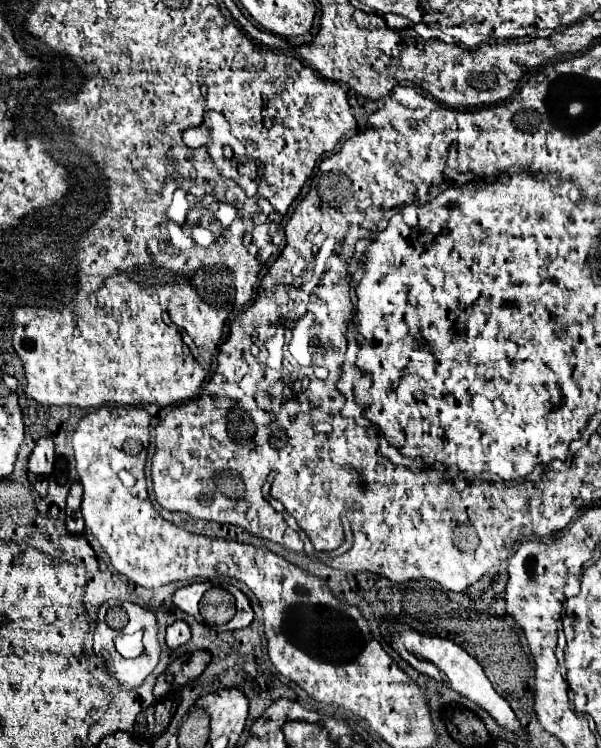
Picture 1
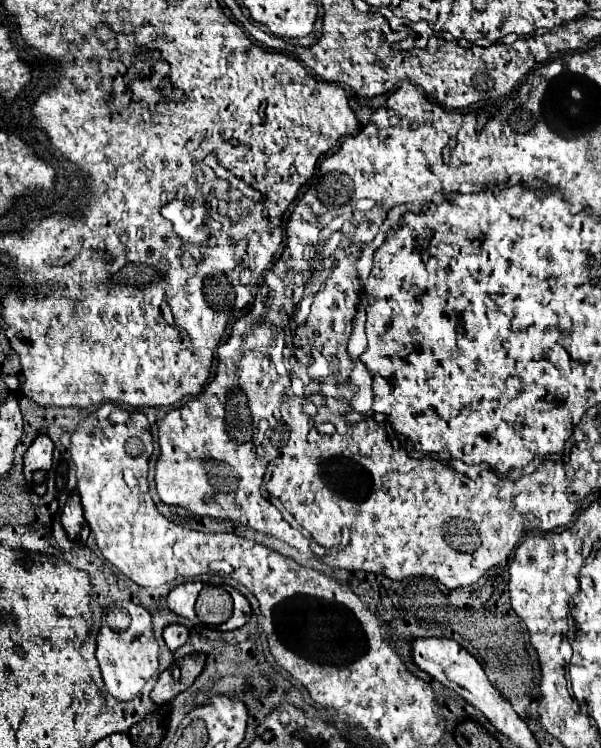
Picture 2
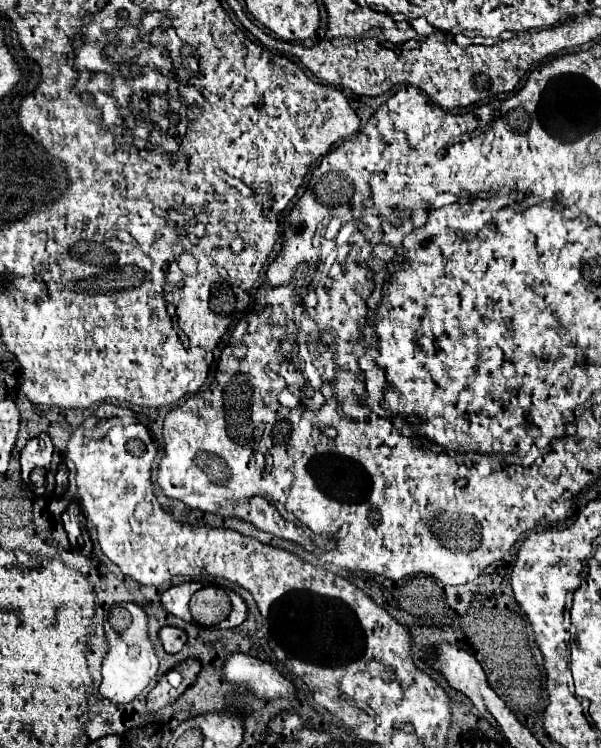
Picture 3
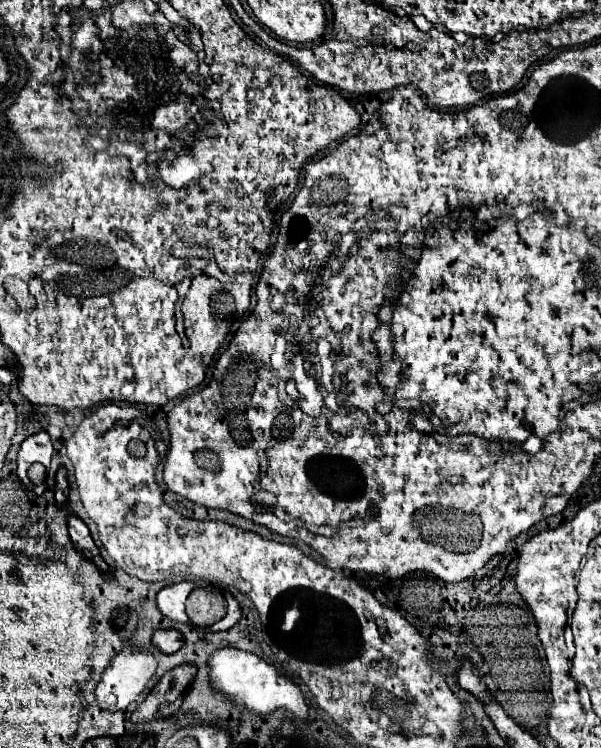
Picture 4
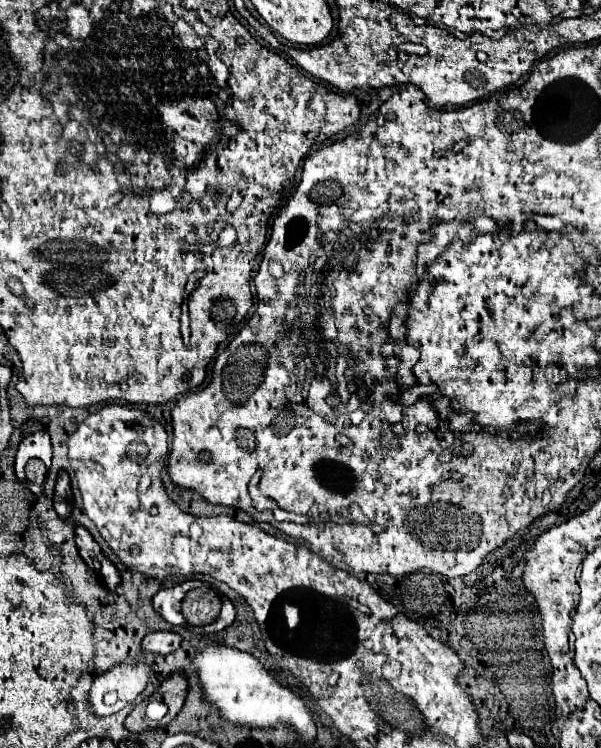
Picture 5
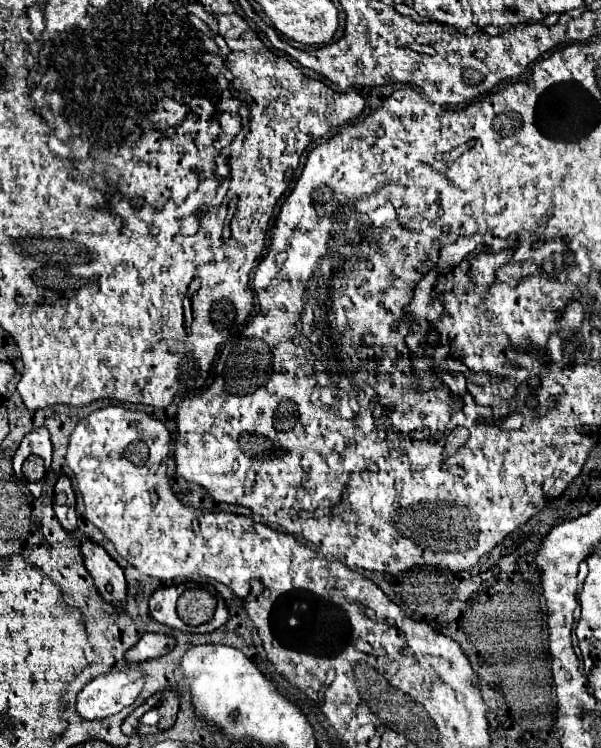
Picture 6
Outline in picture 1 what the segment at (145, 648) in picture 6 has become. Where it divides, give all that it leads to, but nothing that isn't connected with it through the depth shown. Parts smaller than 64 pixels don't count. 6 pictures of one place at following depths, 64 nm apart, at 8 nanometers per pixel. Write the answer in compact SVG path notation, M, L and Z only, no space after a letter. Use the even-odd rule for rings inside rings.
M176 620L174 624L170 624L166 628L166 644L170 650L176 650L180 648L182 644L186 644L190 640L190 628L186 622L182 620Z

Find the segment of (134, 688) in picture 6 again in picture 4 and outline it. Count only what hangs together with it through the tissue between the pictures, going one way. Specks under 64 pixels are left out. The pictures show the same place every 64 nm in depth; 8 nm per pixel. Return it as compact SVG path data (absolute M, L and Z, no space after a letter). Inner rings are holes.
M126 648L104 670L96 686L96 702L106 712L128 708L156 672L156 660L138 648Z

